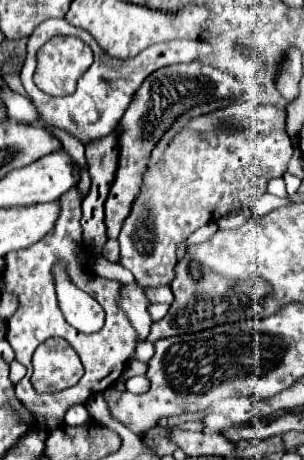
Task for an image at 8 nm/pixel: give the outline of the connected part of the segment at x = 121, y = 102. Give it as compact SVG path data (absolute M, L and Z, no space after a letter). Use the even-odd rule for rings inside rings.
M51 18L51 20L43 20L43 24L39 24L35 28L35 32L31 34L31 52L27 52L27 60L25 60L25 66L23 66L23 86L25 86L27 94L31 96L35 108L39 110L39 114L43 118L43 124L51 124L51 126L69 130L83 144L87 144L87 142L91 142L95 138L101 138L101 136L109 134L119 124L119 120L123 118L125 108L131 104L135 92L141 88L143 80L151 72L155 72L155 70L159 70L159 68L163 68L167 64L193 62L193 60L201 60L201 58L211 56L211 54L213 54L213 48L209 44L205 44L205 42L197 42L197 40L167 40L167 42L153 44L151 48L145 48L141 54L137 54L131 60L115 60L113 56L107 56L103 52L103 48L99 48L99 44L95 42L95 38L87 30L81 30L81 28L71 26L65 18ZM55 34L77 36L83 42L87 42L91 46L93 54L95 54L95 62L79 78L77 90L73 94L61 96L61 98L55 98L55 96L49 96L49 94L41 92L35 86L35 82L33 82L33 74L35 74L35 66L37 66L37 50L49 38L53 38Z

